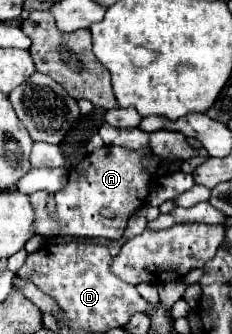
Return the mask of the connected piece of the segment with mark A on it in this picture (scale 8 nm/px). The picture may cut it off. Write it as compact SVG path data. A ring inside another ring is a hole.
M103 146L99 150L95 150L93 154L89 154L87 158L83 158L79 162L77 168L71 170L69 174L69 182L63 190L49 194L49 192L35 192L31 194L31 204L37 210L37 234L39 236L73 236L73 238L105 238L105 240L119 240L127 228L127 218L145 204L147 196L149 196L149 186L151 186L151 176L145 172L141 158L151 154L151 150L125 150L121 146ZM53 200L55 212L49 214L47 212L47 204ZM99 208L109 208L113 212L117 212L115 218L105 218L99 214Z

